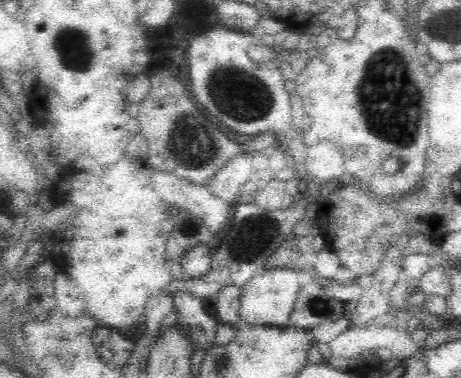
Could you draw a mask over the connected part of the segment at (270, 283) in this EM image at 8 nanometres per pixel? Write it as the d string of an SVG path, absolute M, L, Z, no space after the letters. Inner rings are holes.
M289 253L266 264L263 271L253 275L249 281L245 281L245 285L240 287L239 315L242 321L249 326L262 325L277 328L289 326L291 312L307 276L303 275L303 269L306 269L303 259Z

